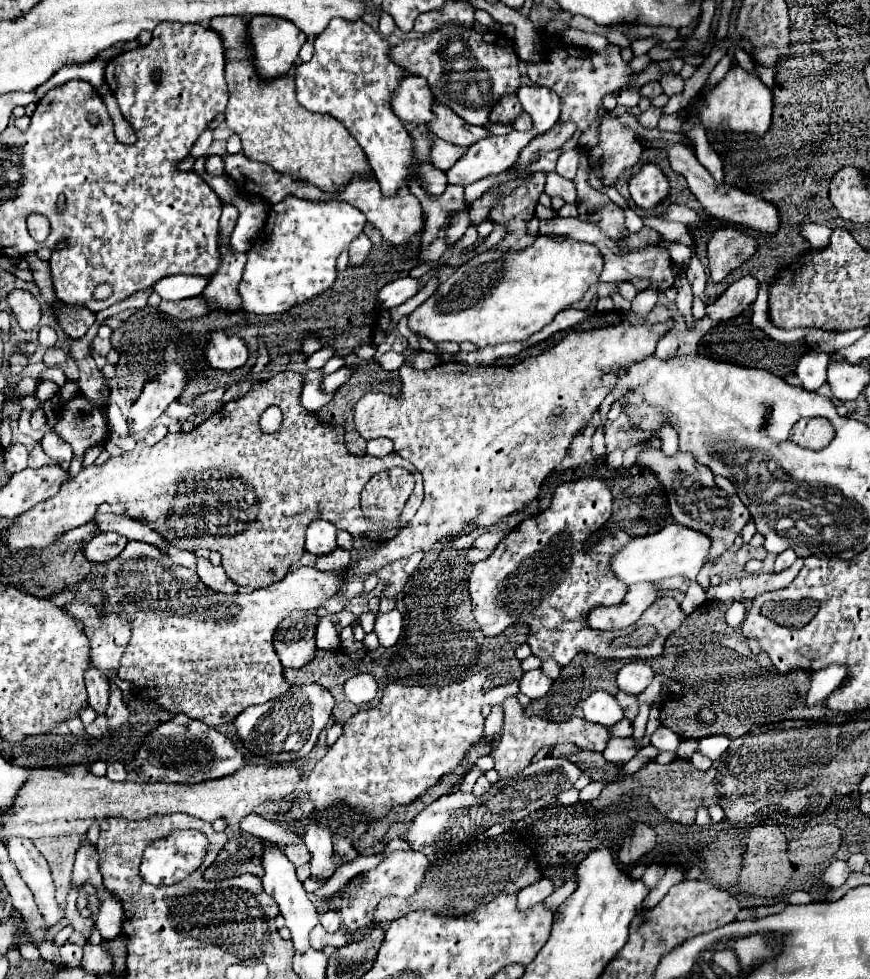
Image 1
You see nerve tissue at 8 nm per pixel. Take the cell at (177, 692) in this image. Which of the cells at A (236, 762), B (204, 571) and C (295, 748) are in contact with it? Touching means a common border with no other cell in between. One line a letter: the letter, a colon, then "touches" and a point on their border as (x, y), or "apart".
A: touches (195, 718)
B: touches (210, 587)
C: touches (260, 704)

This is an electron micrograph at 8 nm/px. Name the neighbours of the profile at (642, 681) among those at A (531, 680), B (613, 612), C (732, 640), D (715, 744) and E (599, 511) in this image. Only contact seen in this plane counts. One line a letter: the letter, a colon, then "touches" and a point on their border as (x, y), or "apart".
A: apart
B: apart
C: touches (651, 667)
D: apart
E: touches (639, 659)

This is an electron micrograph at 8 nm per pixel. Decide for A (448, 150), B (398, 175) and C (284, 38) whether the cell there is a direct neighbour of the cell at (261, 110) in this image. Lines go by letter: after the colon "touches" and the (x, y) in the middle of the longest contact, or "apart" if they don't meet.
A: apart
B: touches (336, 120)
C: touches (252, 61)

